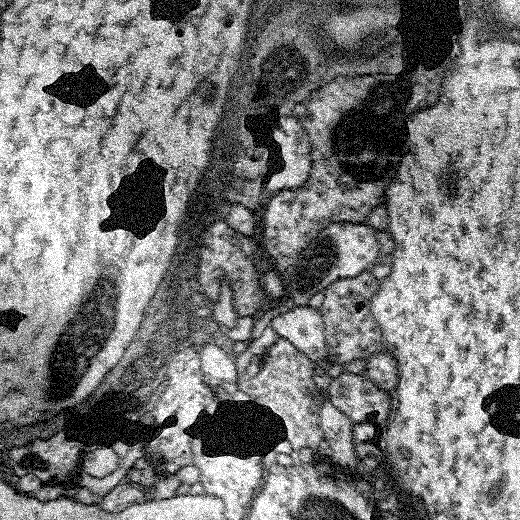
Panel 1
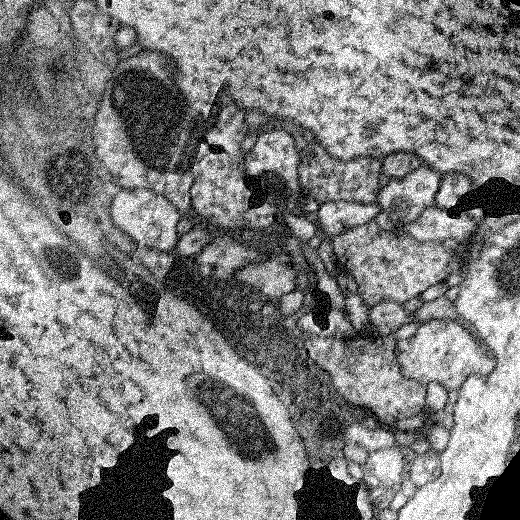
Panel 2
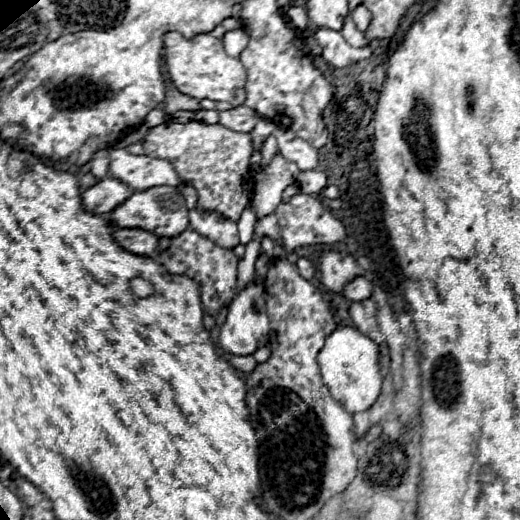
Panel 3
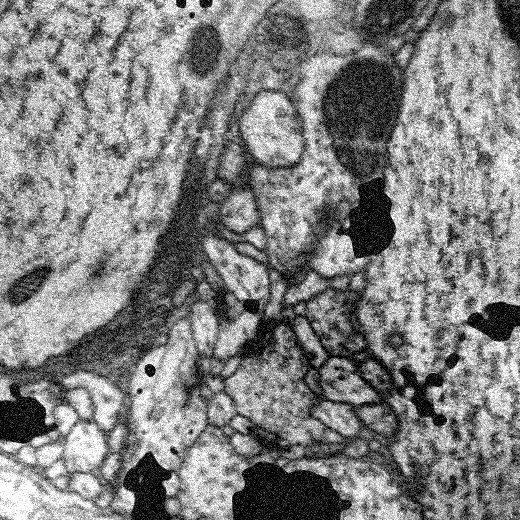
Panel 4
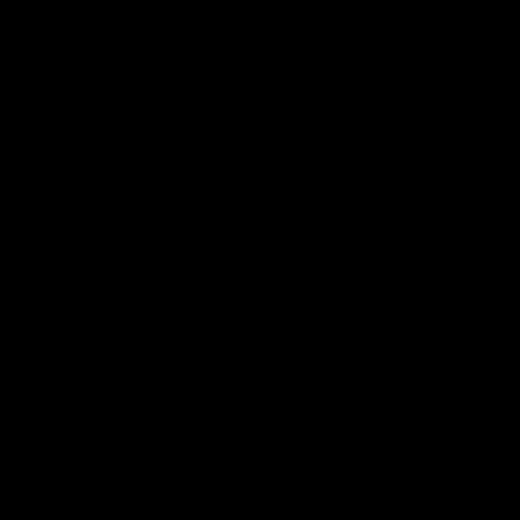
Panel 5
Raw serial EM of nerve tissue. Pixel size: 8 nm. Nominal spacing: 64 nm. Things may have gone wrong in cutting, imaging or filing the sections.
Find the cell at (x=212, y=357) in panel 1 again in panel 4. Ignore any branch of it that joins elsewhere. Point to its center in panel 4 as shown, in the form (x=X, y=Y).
(x=204, y=318)

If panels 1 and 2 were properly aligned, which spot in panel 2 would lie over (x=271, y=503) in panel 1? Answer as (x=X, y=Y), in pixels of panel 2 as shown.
(x=484, y=322)

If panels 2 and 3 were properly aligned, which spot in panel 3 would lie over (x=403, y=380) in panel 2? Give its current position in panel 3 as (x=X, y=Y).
(x=258, y=72)

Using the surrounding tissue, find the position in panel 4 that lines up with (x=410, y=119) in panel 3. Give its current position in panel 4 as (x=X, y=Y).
(x=91, y=298)

